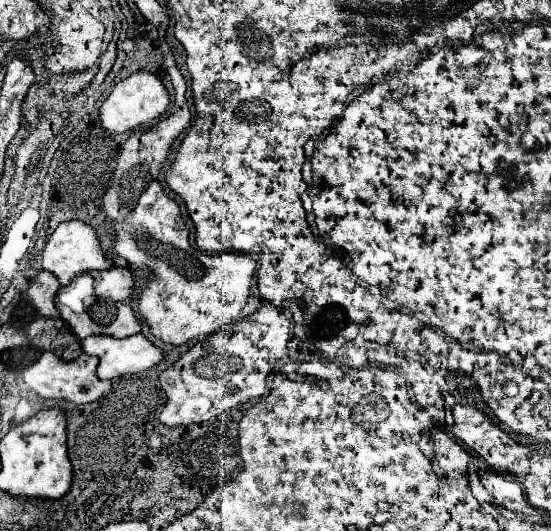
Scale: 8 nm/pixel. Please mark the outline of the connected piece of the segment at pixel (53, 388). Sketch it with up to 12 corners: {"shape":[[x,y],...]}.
{"shape":[[53,352],[23,370],[41,398],[89,404],[111,390],[81,354],[65,364]]}

